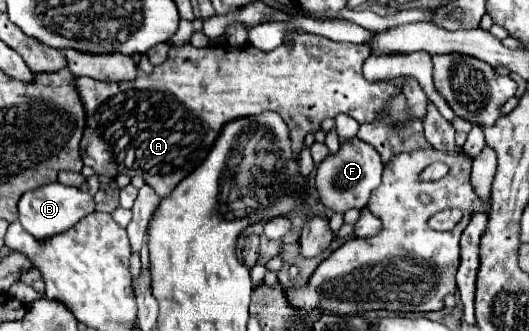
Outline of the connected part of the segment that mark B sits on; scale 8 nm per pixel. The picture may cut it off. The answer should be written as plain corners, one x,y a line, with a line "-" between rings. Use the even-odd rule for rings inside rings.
51,183
33,191
27,191
19,201
19,221
27,233
31,233
35,239
45,239
57,233
63,233
77,225
85,215
95,211
93,195
87,191
81,191
77,187
67,187
61,183

